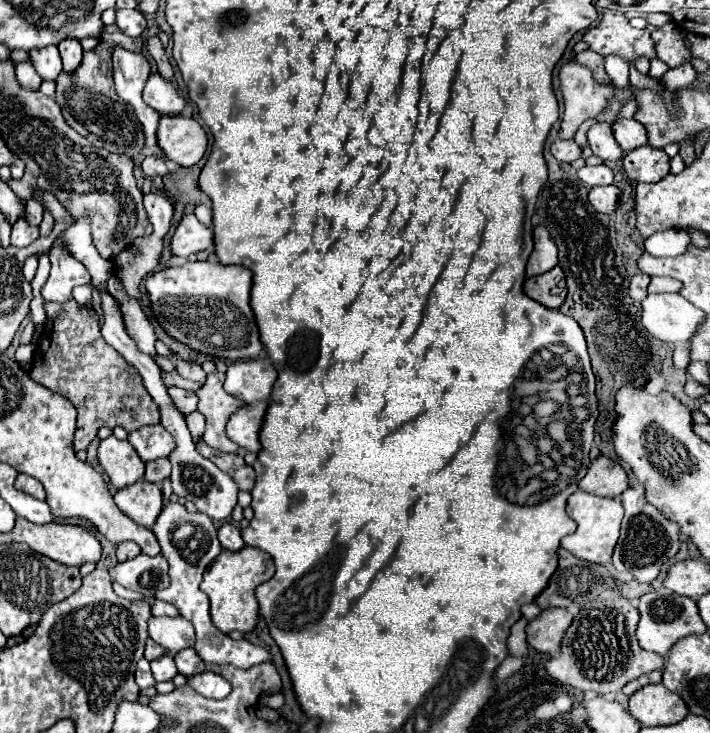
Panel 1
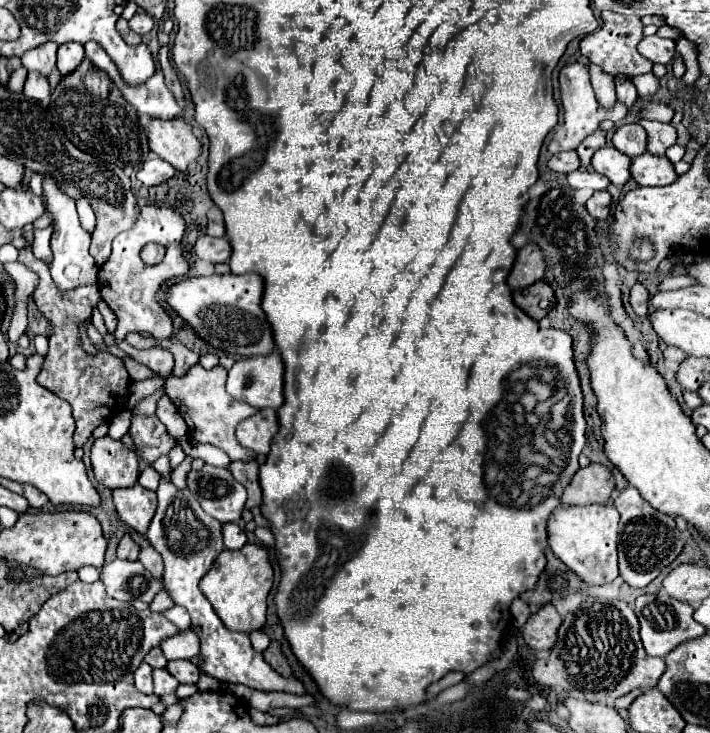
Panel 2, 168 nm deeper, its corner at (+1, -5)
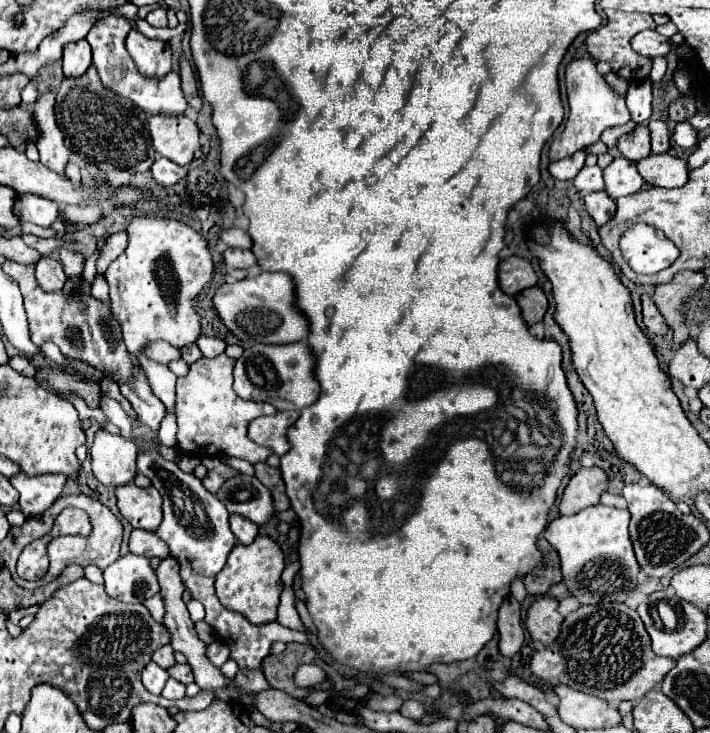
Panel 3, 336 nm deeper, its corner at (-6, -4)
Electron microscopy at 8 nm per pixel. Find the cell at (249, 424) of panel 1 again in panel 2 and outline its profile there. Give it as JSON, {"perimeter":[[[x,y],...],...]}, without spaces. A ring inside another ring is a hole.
{"perimeter":[[[263,408],[251,418],[239,422],[235,436],[241,446],[253,450],[255,454],[267,454],[271,438],[277,432],[277,414],[271,408]]]}

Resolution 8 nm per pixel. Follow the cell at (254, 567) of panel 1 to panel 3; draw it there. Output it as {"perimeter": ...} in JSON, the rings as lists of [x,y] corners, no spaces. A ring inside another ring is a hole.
{"perimeter":[[[234,513],[234,515],[230,515],[230,525],[232,525],[232,533],[236,535],[236,539],[242,545],[240,543],[234,545],[234,549],[228,555],[224,569],[218,573],[216,595],[226,609],[242,613],[254,625],[276,621],[280,593],[284,587],[282,579],[280,579],[280,575],[286,567],[284,553],[274,539],[262,537],[262,535],[256,537],[258,527],[252,521],[246,521],[246,517],[240,517],[238,513]]]}

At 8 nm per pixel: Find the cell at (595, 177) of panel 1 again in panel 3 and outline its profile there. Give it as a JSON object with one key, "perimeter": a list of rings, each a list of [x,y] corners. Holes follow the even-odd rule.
{"perimeter":[[[598,165],[594,167],[584,167],[576,177],[574,177],[574,187],[578,191],[602,191],[604,189],[604,179],[602,179],[602,169]]]}

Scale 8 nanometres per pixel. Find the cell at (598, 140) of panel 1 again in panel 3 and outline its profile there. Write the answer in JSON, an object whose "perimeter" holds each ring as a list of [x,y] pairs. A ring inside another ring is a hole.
{"perimeter":[[[620,157],[614,159],[606,169],[604,169],[604,181],[606,181],[606,193],[612,199],[624,197],[624,195],[634,195],[642,189],[644,179],[640,177],[636,163]]]}

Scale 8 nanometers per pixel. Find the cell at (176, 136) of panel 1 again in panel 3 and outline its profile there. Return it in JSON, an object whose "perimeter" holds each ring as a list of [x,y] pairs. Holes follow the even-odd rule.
{"perimeter":[[[154,115],[148,117],[152,145],[158,155],[188,165],[194,159],[194,151],[200,147],[200,129],[186,115]]]}

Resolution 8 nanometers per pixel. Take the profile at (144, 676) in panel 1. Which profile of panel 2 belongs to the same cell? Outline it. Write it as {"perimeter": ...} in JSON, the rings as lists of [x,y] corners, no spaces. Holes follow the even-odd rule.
{"perimeter":[[[141,664],[137,670],[135,670],[135,686],[139,692],[143,694],[153,694],[153,682],[151,682],[151,666],[149,664]]]}

